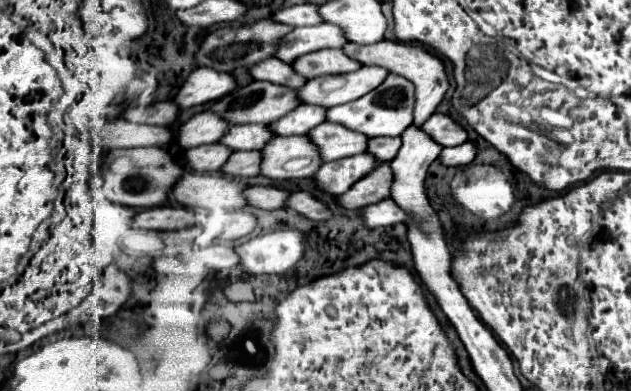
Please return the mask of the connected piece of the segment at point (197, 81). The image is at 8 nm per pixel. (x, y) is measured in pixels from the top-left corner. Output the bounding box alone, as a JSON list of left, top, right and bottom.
[173,68,237,108]

